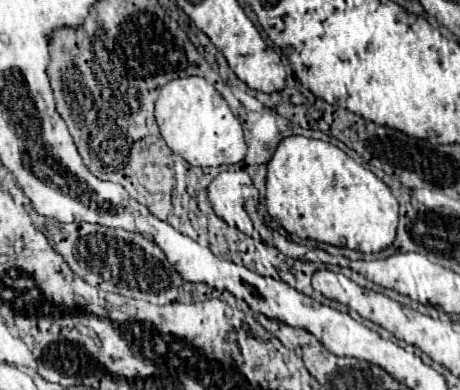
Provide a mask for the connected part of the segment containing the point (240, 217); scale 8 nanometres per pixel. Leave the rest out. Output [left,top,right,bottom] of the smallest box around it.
[209,171,259,233]

